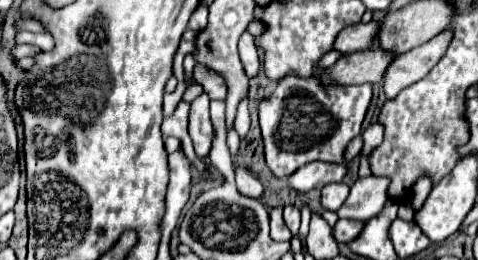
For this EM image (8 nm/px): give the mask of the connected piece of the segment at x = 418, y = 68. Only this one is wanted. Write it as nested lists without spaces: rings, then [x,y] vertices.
[[[444,29],[436,37],[432,37],[428,43],[402,53],[396,57],[396,61],[388,67],[384,75],[384,91],[388,99],[394,99],[400,91],[406,87],[418,83],[428,75],[428,71],[442,59],[448,45],[452,41],[452,29]]]

